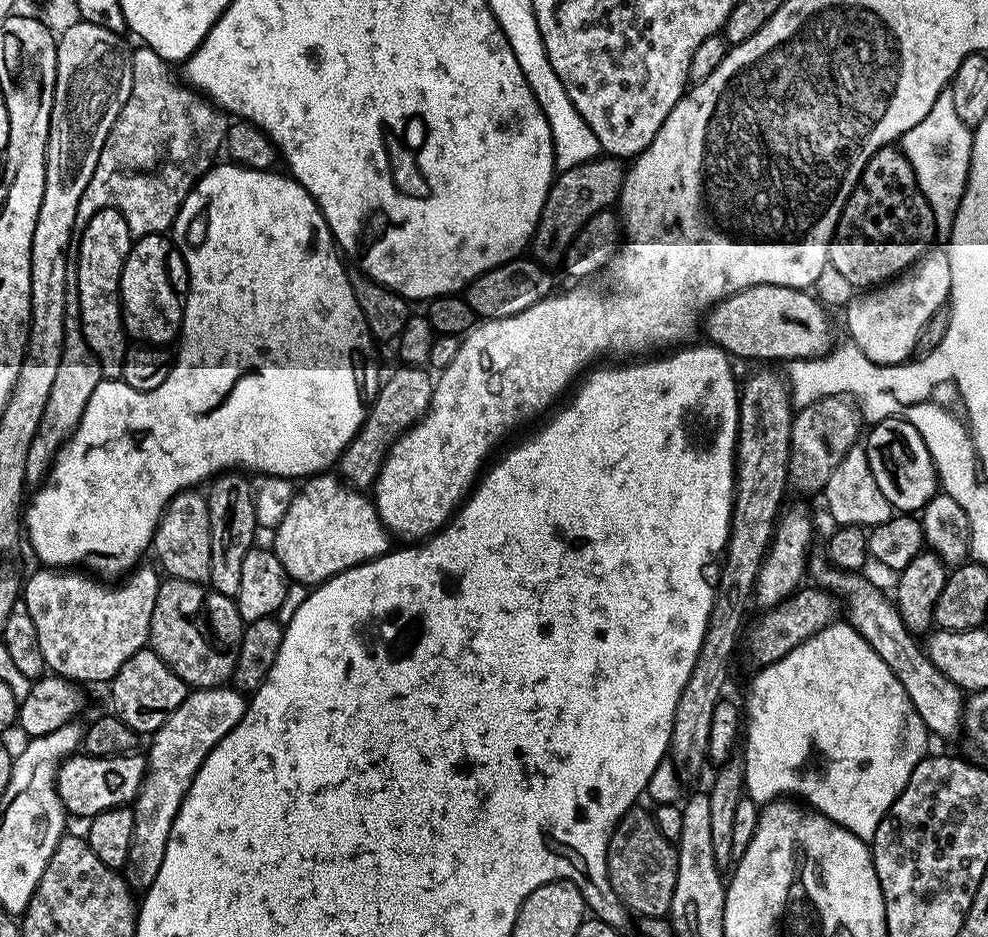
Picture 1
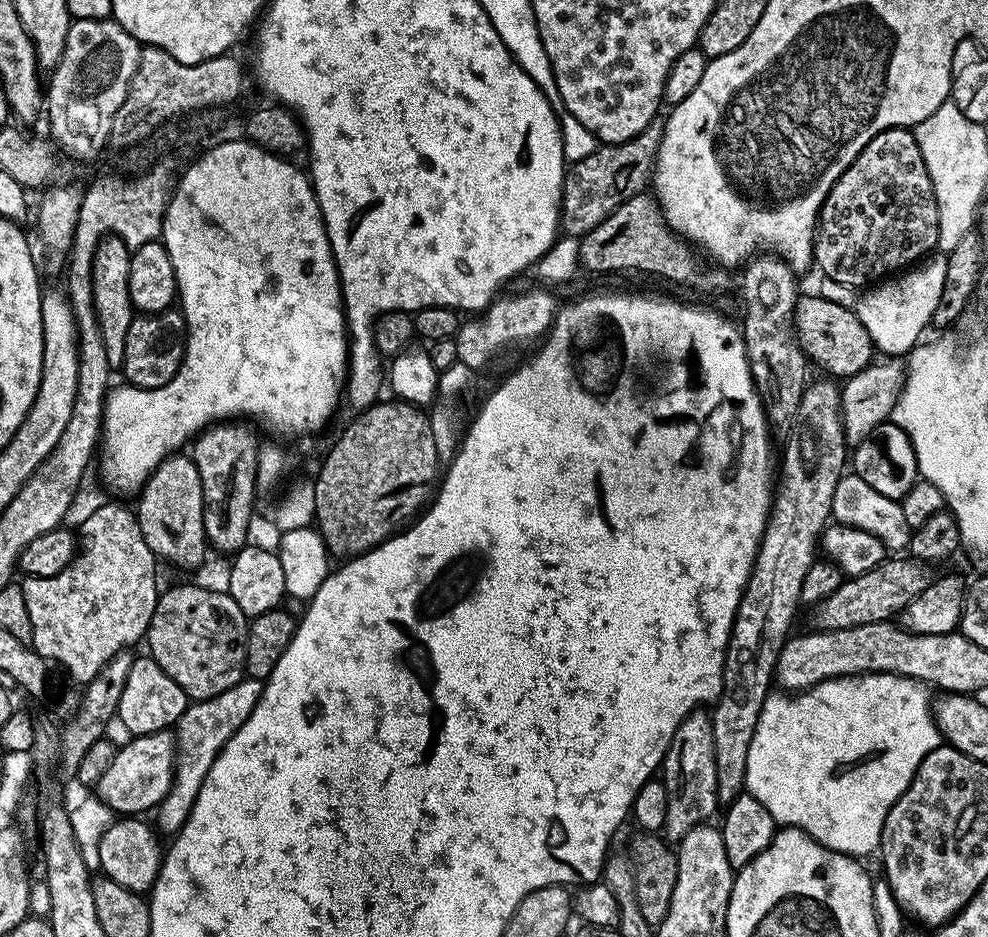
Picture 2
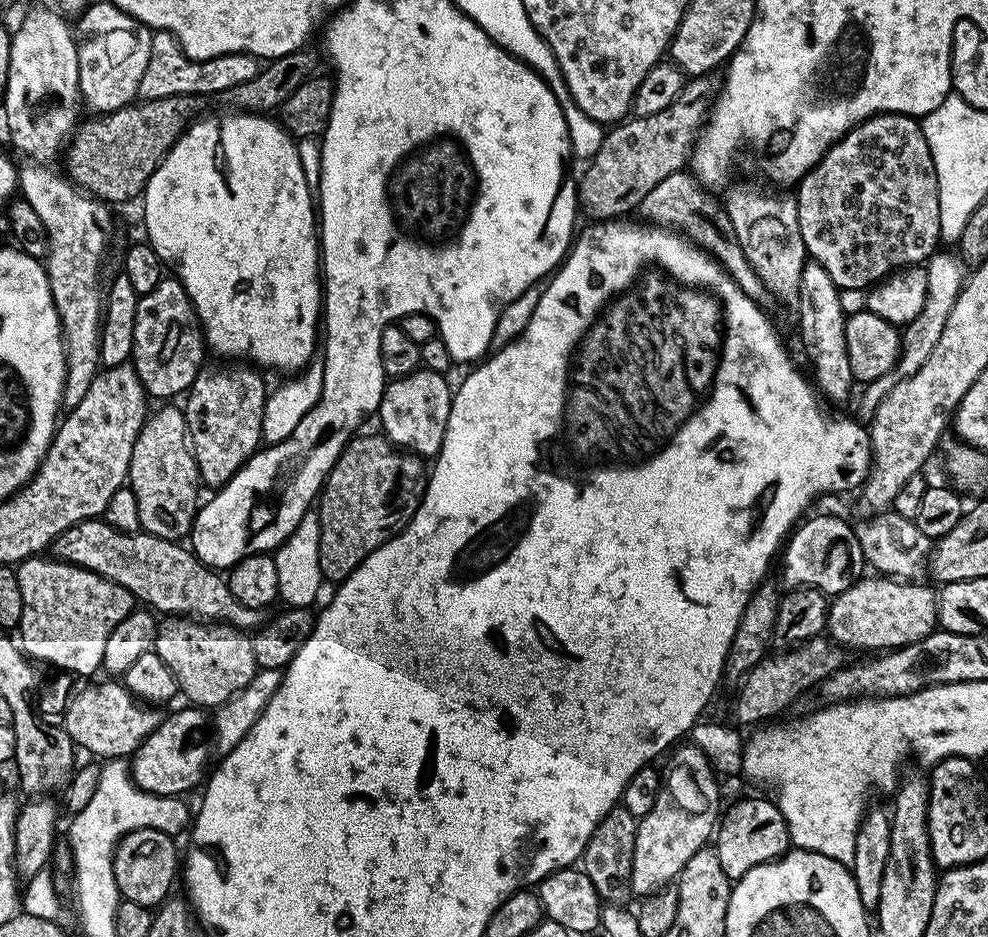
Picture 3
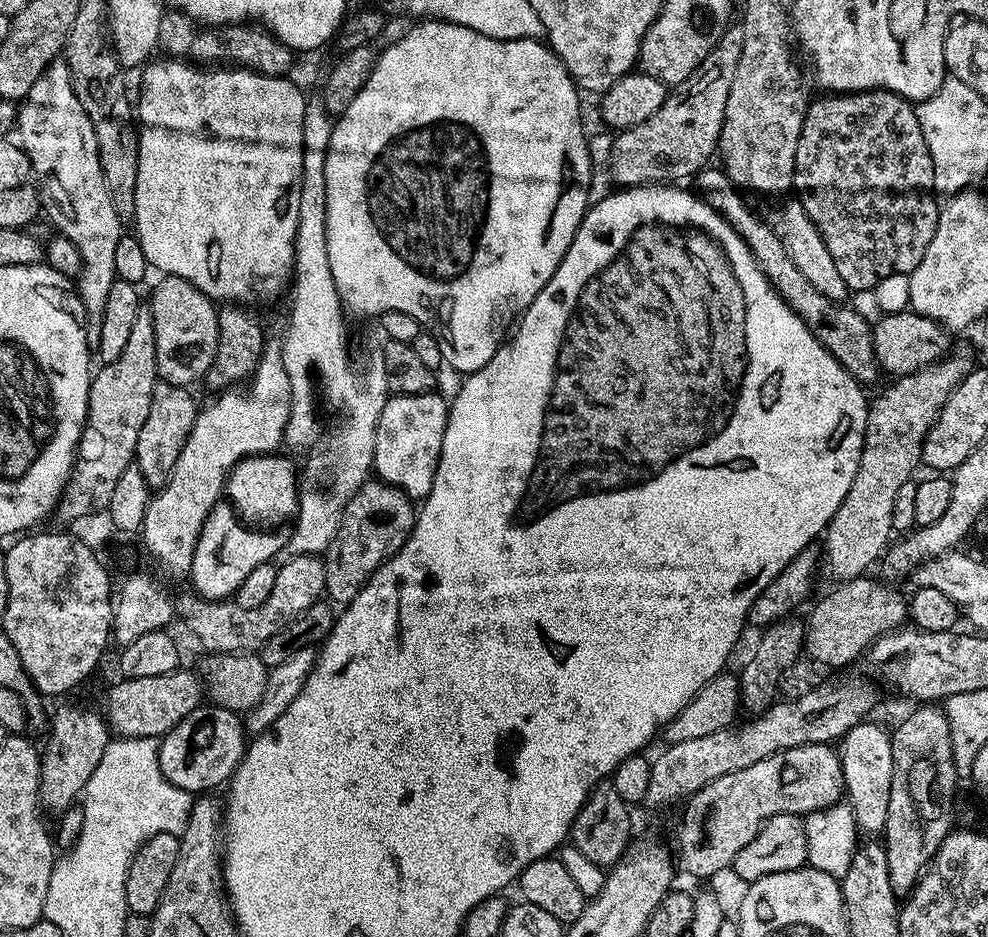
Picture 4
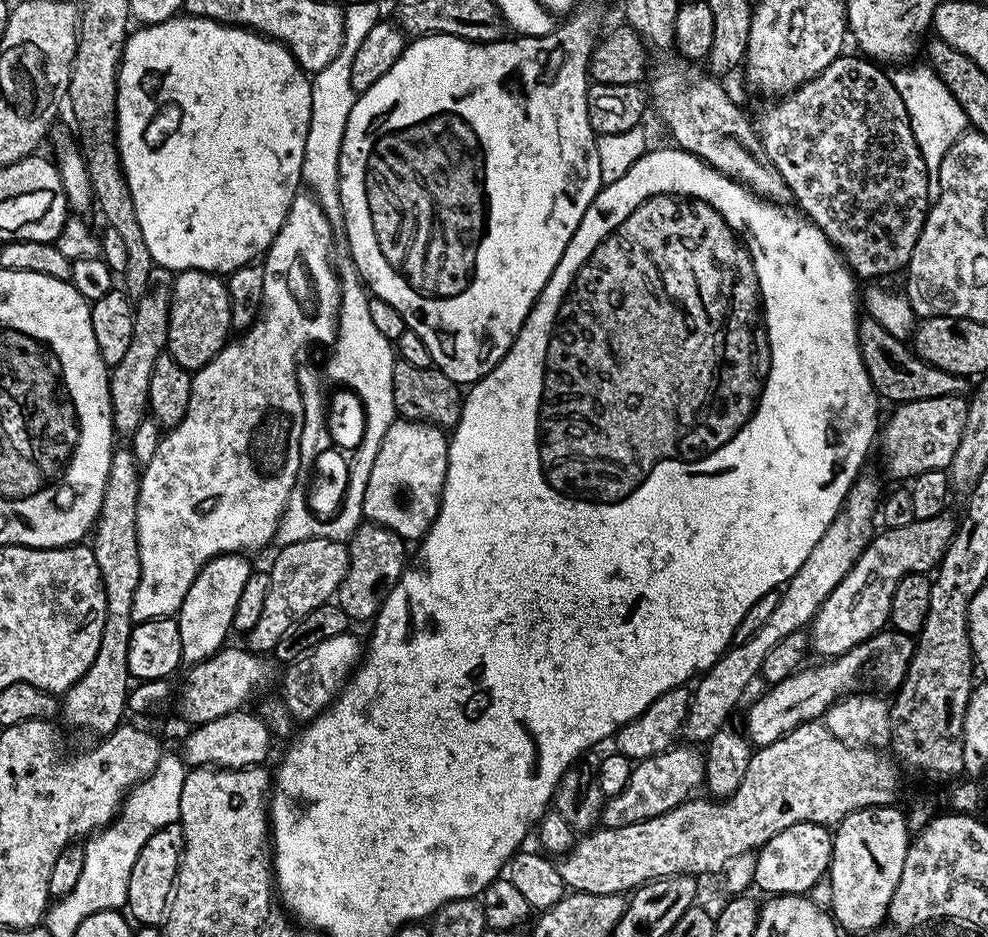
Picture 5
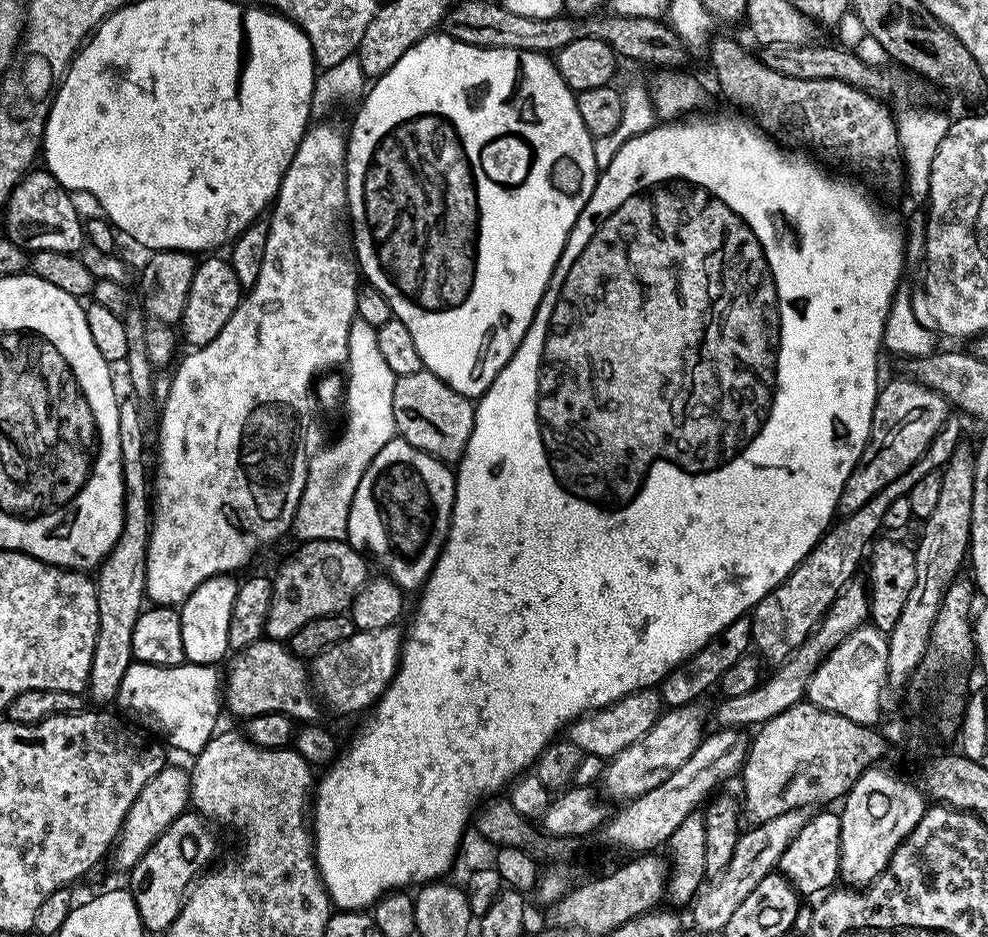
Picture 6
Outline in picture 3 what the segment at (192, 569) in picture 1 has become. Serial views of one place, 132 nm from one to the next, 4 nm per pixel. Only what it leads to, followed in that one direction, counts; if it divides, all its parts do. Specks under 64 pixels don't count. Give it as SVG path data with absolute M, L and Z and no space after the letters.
M160 406L156 413L149 415L134 442L134 454L130 458L127 483L134 498L138 502L138 518L143 531L163 540L183 541L192 531L192 523L196 520L198 499L196 500L196 484L201 483L200 471L196 465L196 456L186 426L186 418L179 407Z

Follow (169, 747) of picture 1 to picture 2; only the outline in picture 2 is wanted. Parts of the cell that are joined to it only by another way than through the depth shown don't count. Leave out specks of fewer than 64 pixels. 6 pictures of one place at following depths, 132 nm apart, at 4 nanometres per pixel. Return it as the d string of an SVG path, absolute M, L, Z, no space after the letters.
M242 679L234 686L230 686L230 690L214 694L214 698L189 703L182 718L176 721L176 773L164 801L154 812L154 824L161 833L179 833L198 798L198 790L202 790L202 782L206 782L206 774L210 774L210 766L214 766L214 758L218 758L222 746L226 746L226 742L235 734L238 726L242 726L242 722L250 718L263 689L261 681Z

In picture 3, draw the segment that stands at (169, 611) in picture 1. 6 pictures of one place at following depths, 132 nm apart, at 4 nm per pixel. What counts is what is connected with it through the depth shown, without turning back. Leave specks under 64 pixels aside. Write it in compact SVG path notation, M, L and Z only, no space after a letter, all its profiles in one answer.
M169 615L159 621L156 629L155 652L170 666L170 674L174 674L177 689L185 696L185 701L205 710L215 710L225 704L234 694L238 694L255 678L258 671L254 662L254 646L252 636L247 631L233 628L223 622L201 622L196 618Z

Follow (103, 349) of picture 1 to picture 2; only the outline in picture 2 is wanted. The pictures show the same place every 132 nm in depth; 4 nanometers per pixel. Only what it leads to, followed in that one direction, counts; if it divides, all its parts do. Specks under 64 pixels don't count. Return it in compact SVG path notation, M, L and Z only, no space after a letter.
M106 236L96 248L92 259L92 293L94 294L94 308L98 310L98 330L102 330L102 342L106 346L106 359L113 370L123 369L126 354L126 334L130 331L130 322L134 315L132 299L130 298L130 250L119 236Z

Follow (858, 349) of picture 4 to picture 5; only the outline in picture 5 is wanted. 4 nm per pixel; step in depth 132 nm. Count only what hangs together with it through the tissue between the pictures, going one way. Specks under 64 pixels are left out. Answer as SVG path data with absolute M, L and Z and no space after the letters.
M865 315L856 325L856 333L862 362L872 380L872 388L881 401L892 400L891 403L897 405L926 398L958 396L969 391L970 384L965 377L938 370L938 366L930 366L930 362L916 355L905 341L894 338L894 334L888 333L887 330L882 330L882 326L874 322L874 318Z

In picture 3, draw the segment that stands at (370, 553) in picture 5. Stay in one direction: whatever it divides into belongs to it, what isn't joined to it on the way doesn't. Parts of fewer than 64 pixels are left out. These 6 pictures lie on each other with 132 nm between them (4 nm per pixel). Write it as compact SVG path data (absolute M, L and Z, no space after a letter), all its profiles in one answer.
M357 434L349 440L324 479L318 497L318 558L325 581L344 580L371 552L397 536L412 521L424 497L424 464L421 457L397 450L380 434Z

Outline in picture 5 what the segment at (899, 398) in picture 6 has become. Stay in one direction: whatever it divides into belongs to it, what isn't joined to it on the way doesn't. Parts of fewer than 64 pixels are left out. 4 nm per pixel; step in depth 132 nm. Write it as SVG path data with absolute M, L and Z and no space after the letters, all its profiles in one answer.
M963 395L926 398L918 402L897 404L892 417L883 421L880 434L882 452L889 472L896 478L911 480L930 470L943 471L953 460L966 425L969 401Z

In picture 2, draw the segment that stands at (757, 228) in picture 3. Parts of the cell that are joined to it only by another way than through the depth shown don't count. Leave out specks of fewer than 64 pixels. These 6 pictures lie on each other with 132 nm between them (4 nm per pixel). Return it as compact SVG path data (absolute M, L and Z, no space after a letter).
M756 254L743 265L744 271L744 345L748 355L748 365L752 371L752 381L756 392L760 396L760 402L764 406L764 414L768 418L769 425L776 424L781 430L792 427L792 419L798 410L798 402L802 402L804 389L810 383L808 368L810 361L800 348L800 342L796 339L794 331L794 313L798 299L796 292L797 273L792 267L775 254Z

